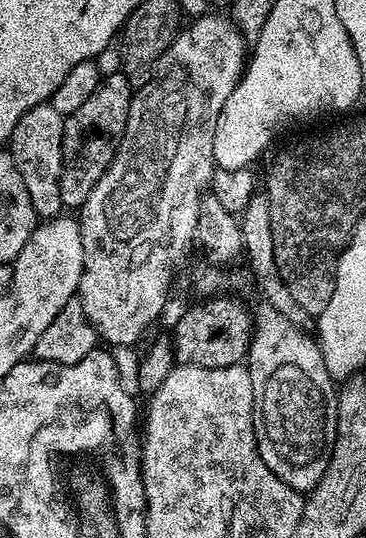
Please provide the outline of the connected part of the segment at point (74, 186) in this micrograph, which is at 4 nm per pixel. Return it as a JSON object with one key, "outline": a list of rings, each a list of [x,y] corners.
{"outline":[[[124,73],[113,74],[102,80],[100,87],[79,107],[79,111],[65,118],[59,195],[66,210],[80,210],[81,205],[87,203],[87,195],[95,191],[95,183],[103,179],[105,168],[113,161],[127,131],[127,115],[131,111],[134,92],[134,86],[129,84]]]}

